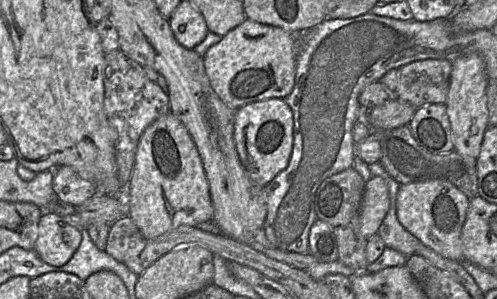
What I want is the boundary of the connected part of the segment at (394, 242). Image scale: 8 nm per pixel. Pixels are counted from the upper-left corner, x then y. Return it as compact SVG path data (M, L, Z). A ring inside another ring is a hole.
M379 162L368 165L372 176L383 177L389 195L389 209L378 227L377 234L382 238L385 247L394 249L407 258L415 254L421 242L409 233L396 216L396 196L400 184L391 178Z

